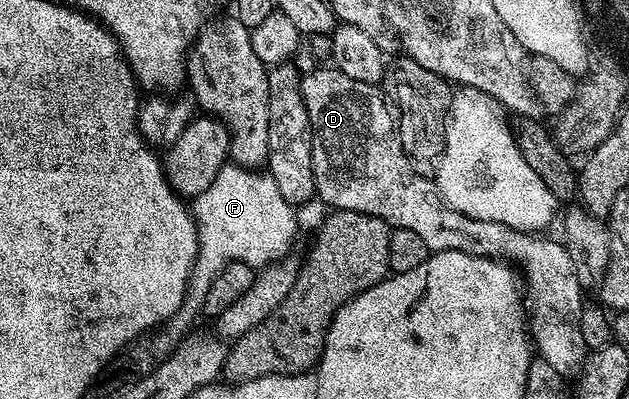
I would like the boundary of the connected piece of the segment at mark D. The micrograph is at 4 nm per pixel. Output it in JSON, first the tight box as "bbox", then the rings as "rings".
{"bbox":[301,67,587,375],"rings":[[[317,67],[314,73],[306,72],[302,76],[301,94],[313,136],[311,167],[315,175],[316,200],[330,205],[328,208],[333,211],[359,211],[363,215],[375,215],[383,219],[393,229],[415,231],[415,235],[419,235],[419,239],[427,243],[430,251],[463,251],[472,257],[492,257],[512,263],[523,278],[523,300],[527,306],[527,324],[536,356],[547,359],[547,363],[555,367],[555,371],[566,375],[576,374],[585,364],[587,356],[583,331],[579,328],[583,290],[576,279],[575,266],[562,242],[557,239],[548,241],[545,235],[524,233],[503,223],[476,221],[449,208],[441,200],[436,184],[426,174],[415,172],[406,159],[401,139],[397,136],[394,110],[377,85],[359,83],[336,67]]]}

